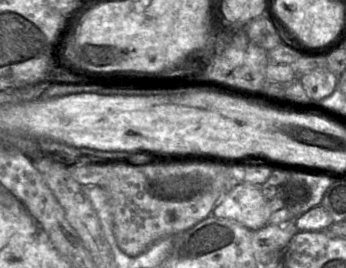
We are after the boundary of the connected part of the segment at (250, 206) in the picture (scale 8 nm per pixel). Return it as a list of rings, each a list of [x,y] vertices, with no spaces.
[[[242,182],[217,203],[212,215],[231,219],[255,231],[268,225],[268,201],[260,186]]]

